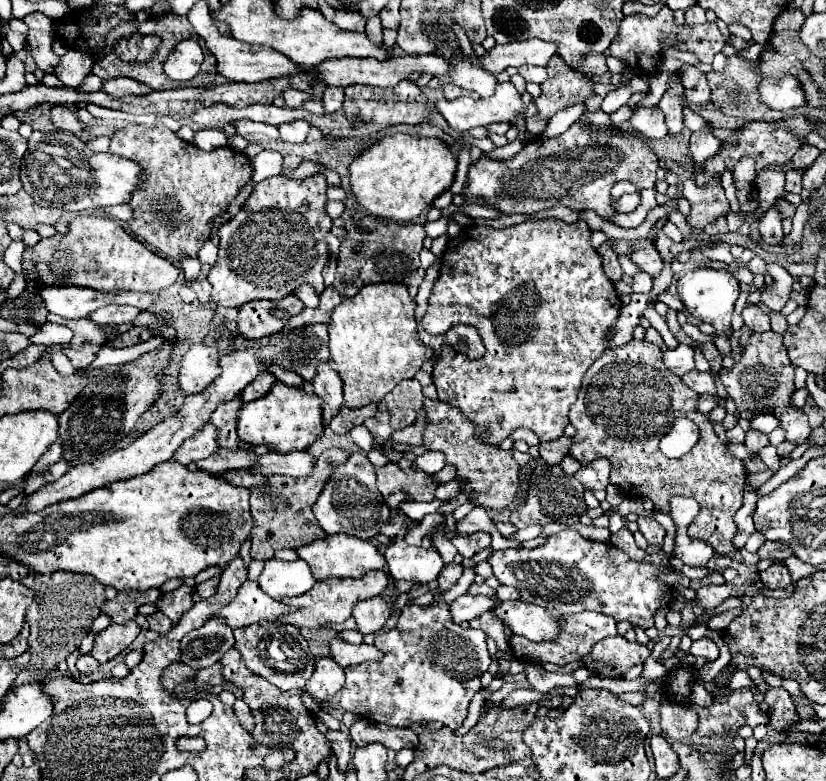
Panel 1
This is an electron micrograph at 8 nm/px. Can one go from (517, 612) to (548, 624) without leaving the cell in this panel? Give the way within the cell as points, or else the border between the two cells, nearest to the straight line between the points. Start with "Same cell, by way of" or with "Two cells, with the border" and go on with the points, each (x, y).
Same cell, by way of (533, 618)

